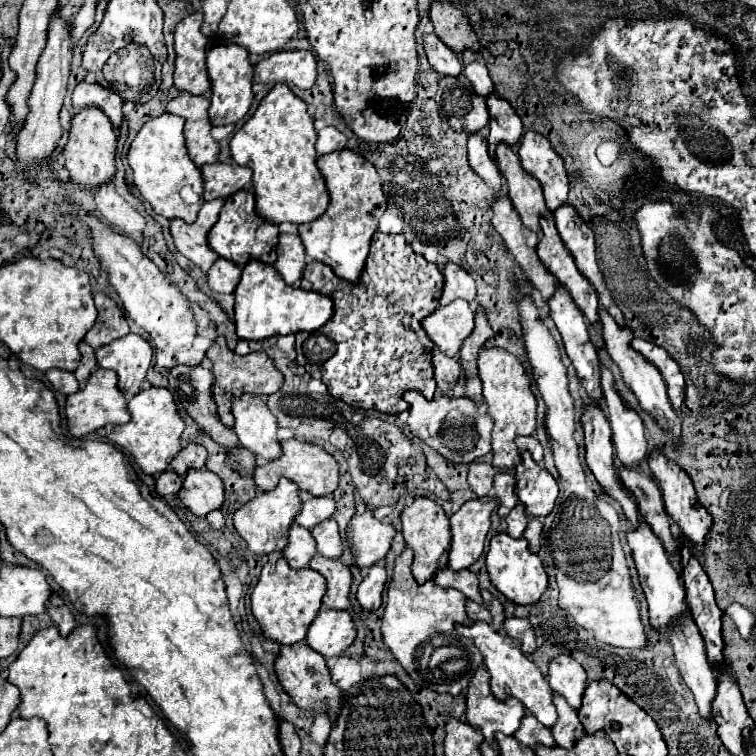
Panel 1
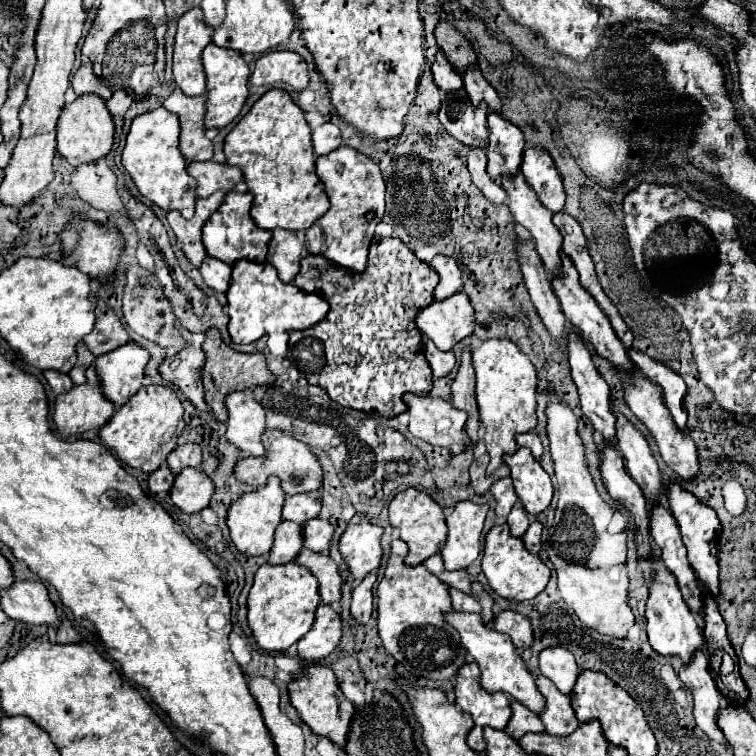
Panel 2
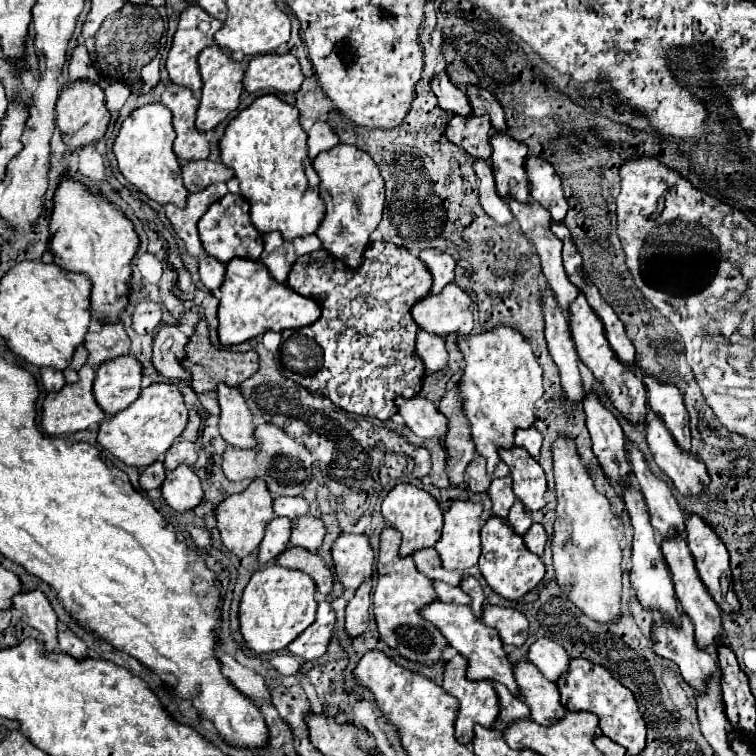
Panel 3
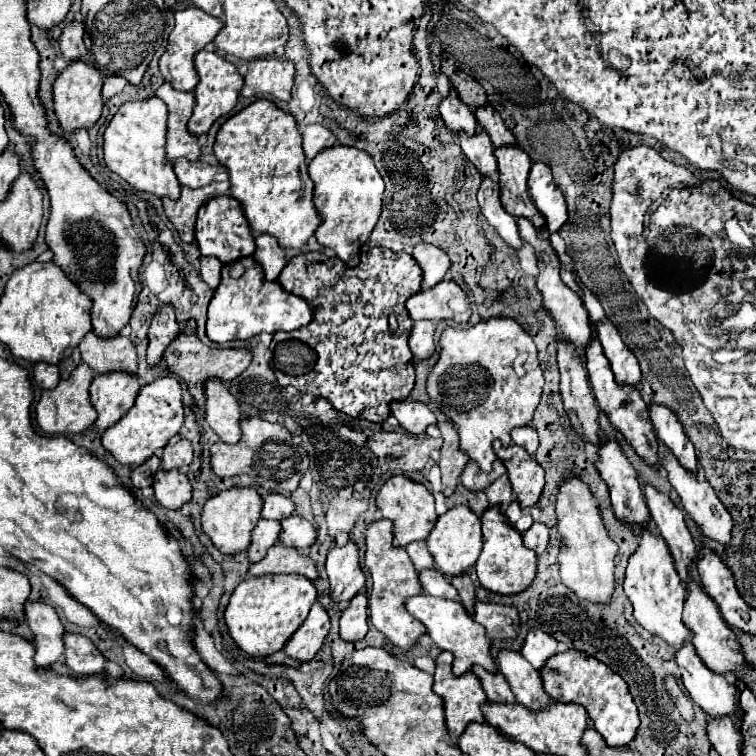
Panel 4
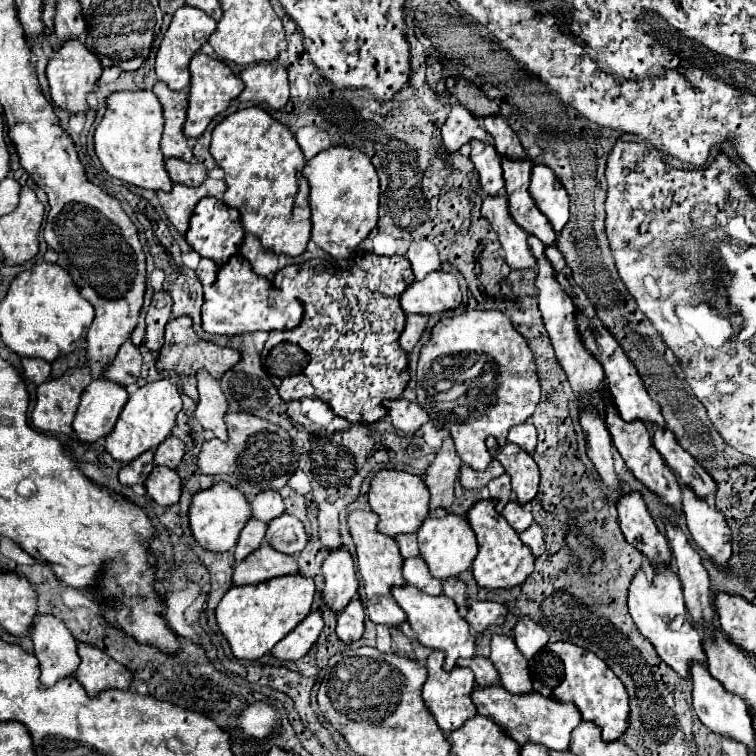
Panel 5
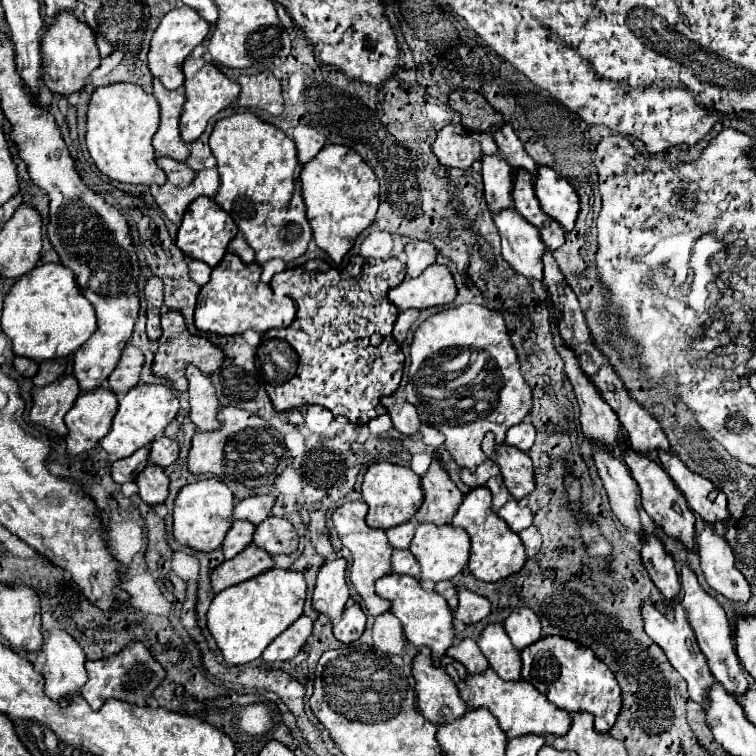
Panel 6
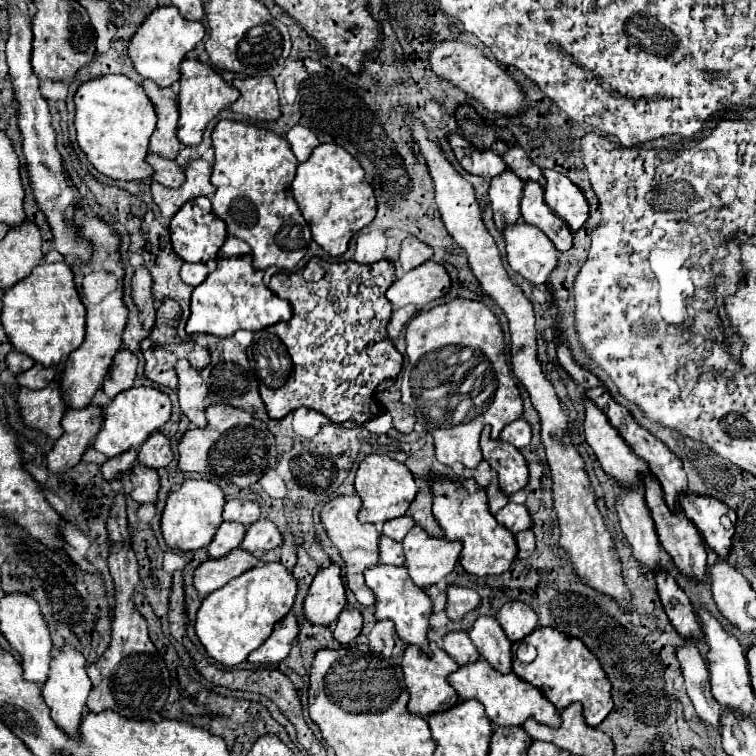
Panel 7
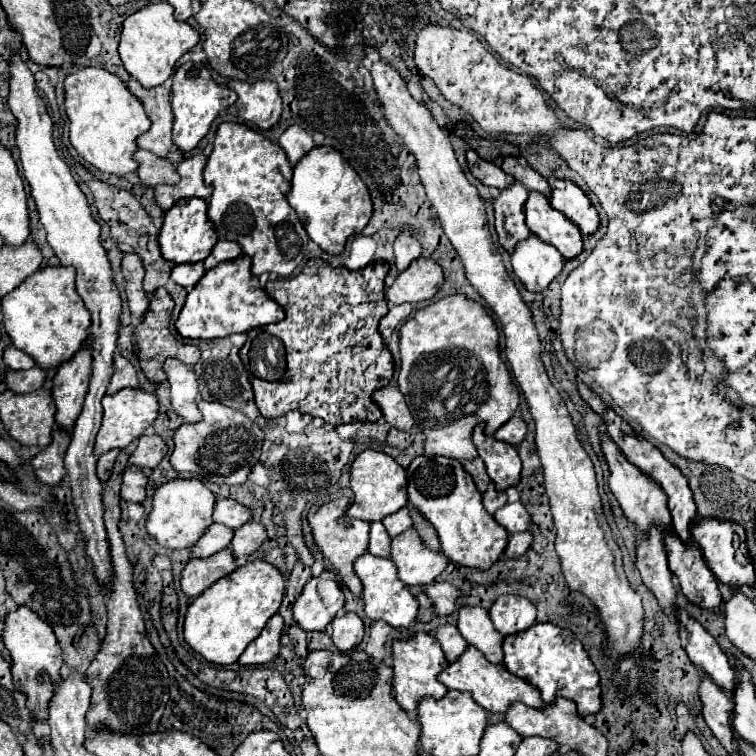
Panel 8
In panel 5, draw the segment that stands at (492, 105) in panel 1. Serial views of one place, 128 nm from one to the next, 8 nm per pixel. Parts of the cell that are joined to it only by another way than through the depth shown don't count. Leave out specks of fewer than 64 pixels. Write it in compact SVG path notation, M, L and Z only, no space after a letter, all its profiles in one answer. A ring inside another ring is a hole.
M502 156L502 170L504 170L504 182L506 182L504 188L508 194L510 216L528 234L538 236L546 246L554 244L556 234L552 226L548 224L548 218L536 208L536 202L532 200L528 192L532 162L530 160L508 160L506 156Z

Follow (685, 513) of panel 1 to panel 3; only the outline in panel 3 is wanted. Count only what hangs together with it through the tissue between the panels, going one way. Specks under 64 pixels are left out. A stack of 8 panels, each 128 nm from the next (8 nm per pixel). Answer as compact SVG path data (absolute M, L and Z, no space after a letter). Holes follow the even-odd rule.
M686 514L686 542L688 548L694 556L696 562L696 570L700 574L700 580L704 582L706 590L710 592L710 596L714 598L714 602L720 606L722 612L738 612L740 610L740 602L732 590L732 580L730 580L730 558L728 558L728 550L722 544L722 540L718 538L718 534L714 532L714 528L702 520L696 514Z

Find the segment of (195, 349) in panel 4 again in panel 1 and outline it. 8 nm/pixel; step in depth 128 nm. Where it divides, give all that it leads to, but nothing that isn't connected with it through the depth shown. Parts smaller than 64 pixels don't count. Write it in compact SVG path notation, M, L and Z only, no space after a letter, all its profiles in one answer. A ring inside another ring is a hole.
M220 336L212 348L206 352L206 356L212 362L212 372L214 372L214 400L218 404L218 414L224 426L232 428L234 426L234 416L232 416L232 400L236 396L242 394L262 394L262 396L270 396L274 392L280 390L280 386L284 384L282 374L276 370L272 358L266 352L250 352L246 356L238 356L236 352L232 352L226 346L224 336Z

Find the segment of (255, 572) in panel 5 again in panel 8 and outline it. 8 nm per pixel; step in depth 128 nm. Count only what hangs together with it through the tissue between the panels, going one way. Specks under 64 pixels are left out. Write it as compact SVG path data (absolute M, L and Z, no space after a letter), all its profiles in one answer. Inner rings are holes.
M230 550L218 552L210 558L192 558L182 572L182 590L186 596L196 598L220 578L232 574L238 568L236 558Z

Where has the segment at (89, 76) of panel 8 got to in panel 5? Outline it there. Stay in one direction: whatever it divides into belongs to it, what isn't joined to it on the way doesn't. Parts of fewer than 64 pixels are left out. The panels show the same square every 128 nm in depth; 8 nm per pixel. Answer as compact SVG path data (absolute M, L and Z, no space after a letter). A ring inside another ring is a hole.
M152 90L138 92L114 92L108 98L108 110L102 122L96 128L94 142L96 154L104 170L128 184L146 188L146 190L172 190L172 180L166 172L164 154L160 152L160 138L164 128L162 104Z

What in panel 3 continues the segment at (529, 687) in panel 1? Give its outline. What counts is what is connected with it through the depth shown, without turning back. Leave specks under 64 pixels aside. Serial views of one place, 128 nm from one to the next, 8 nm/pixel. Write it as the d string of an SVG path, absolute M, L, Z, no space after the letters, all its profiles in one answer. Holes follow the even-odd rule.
M436 580L434 582L436 594L442 600L436 600L432 604L428 604L422 610L422 616L436 624L436 628L440 628L440 632L444 634L444 638L450 642L452 648L456 648L462 656L468 658L468 680L490 680L490 682L500 682L504 684L508 690L512 690L514 696L520 696L520 686L514 680L514 664L508 660L504 648L502 648L502 640L498 636L496 630L488 628L486 624L482 624L470 610L470 606L458 606L458 604L470 604L470 596L466 596L466 592L462 592L462 588L458 586L450 586L446 582ZM452 602L452 604L446 604Z

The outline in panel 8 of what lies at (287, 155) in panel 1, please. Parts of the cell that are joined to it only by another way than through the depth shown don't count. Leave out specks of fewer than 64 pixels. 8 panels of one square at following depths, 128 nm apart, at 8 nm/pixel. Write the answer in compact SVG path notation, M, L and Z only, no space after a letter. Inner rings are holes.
M222 122L218 126L214 150L208 156L204 170L204 182L214 188L208 216L220 238L236 240L242 246L242 252L250 256L252 274L256 276L264 272L290 276L306 256L310 238L298 220L298 214L286 200L290 180L292 164L276 142L270 142L246 124Z

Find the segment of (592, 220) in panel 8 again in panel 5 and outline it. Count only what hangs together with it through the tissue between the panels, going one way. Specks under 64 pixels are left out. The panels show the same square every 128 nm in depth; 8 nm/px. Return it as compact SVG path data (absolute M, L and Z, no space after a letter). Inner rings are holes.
M536 164L532 168L532 180L530 180L530 194L540 208L540 212L550 220L554 232L560 232L564 224L568 222L568 194L564 186L560 184L558 176L542 164Z

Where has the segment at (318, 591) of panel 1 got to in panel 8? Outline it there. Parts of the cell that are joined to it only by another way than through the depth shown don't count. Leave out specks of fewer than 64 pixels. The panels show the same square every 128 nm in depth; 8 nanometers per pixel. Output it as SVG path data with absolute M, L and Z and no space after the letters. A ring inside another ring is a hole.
M254 560L192 600L184 622L184 640L208 662L234 664L246 646L260 636L268 618L278 612L284 596L286 584L282 572L264 560Z

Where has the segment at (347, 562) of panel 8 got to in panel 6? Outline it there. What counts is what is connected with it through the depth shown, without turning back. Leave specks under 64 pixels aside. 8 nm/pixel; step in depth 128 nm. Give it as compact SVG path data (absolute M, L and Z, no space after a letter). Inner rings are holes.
M346 502L346 504L342 504L340 508L334 510L332 520L334 520L334 526L336 526L340 538L342 538L342 544L354 556L354 566L352 566L352 572L350 572L352 584L354 584L356 592L362 596L368 612L372 616L380 616L380 614L386 614L388 612L388 600L382 600L376 594L374 582L380 576L386 576L386 574L392 572L392 562L390 562L392 546L390 546L390 542L386 538L386 532L368 528L368 524L366 524L366 512L368 512L368 506L364 502Z

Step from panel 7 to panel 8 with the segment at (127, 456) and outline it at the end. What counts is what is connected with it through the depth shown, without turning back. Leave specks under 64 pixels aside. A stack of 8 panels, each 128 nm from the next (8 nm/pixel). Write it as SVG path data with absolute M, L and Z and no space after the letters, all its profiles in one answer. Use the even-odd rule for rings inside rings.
M110 450L110 452L100 456L100 460L98 460L98 478L100 480L104 480L104 482L108 480L108 476L112 474L112 466L114 466L118 454L120 454L120 450Z

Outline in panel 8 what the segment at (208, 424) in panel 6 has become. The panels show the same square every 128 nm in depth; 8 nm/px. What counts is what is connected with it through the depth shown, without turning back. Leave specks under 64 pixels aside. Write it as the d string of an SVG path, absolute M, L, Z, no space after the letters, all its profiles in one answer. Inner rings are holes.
M168 358L164 362L164 370L168 374L174 410L184 418L184 422L200 422L202 416L196 406L198 380L192 372L192 366L186 366L176 358Z

